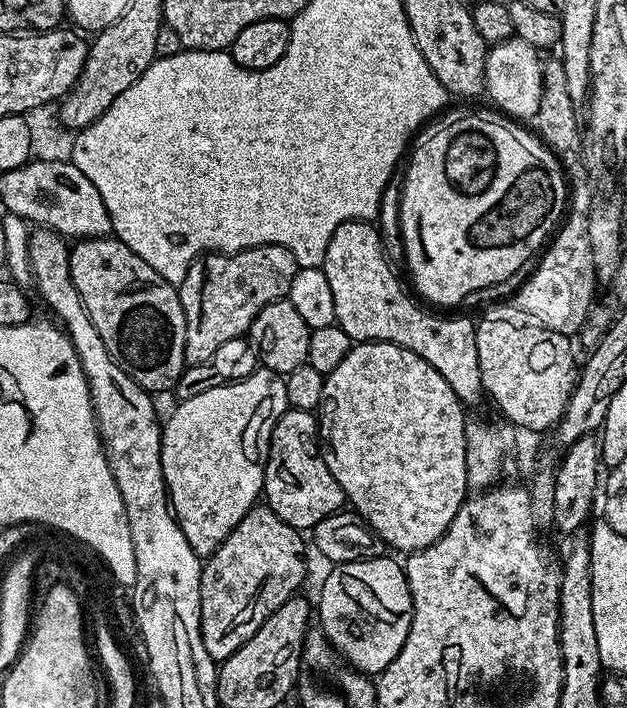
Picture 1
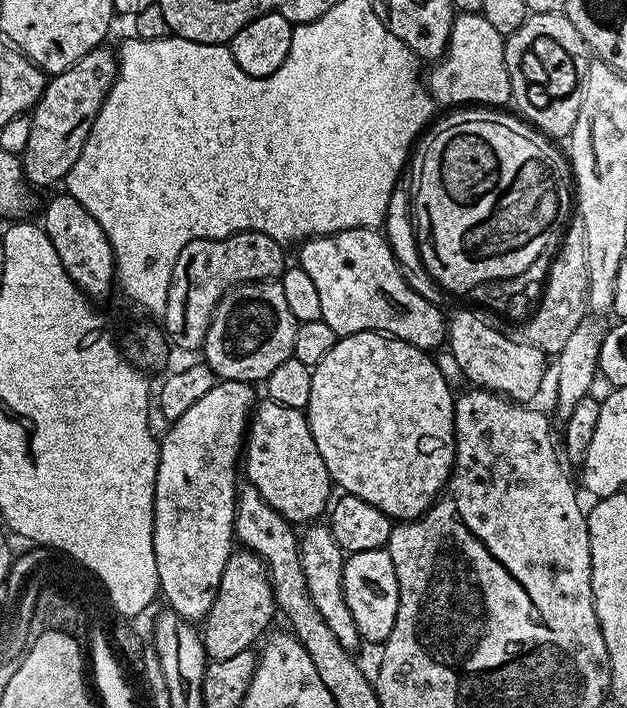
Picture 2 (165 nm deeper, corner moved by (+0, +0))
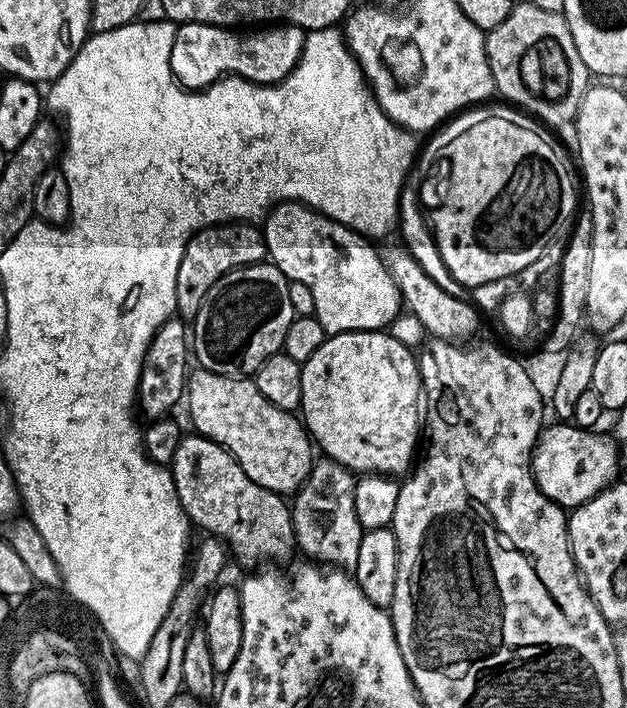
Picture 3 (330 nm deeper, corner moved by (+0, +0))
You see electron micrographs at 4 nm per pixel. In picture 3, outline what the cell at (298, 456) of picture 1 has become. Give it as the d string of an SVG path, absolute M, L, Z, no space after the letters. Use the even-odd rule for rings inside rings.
M193 371L186 385L187 404L188 416L196 427L193 429L222 445L258 486L292 494L304 483L314 463L314 441L301 417L274 406L258 390L255 379Z

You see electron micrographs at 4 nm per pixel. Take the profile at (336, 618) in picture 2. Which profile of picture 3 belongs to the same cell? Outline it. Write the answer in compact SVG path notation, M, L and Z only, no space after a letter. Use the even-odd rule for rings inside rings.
M320 458L313 463L304 483L300 485L291 501L292 529L296 535L296 548L304 551L309 561L319 562L324 566L344 566L344 563L355 561L358 554L358 546L362 546L364 528L358 522L358 516L354 514L354 490L357 477L343 468L338 462L327 458Z

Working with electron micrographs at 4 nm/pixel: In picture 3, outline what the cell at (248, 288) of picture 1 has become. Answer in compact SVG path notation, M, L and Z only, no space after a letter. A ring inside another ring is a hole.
M229 222L212 224L190 238L182 254L182 266L178 266L178 286L176 287L176 312L181 317L195 317L202 306L202 298L230 270L241 268L243 264L261 263L268 255L263 231L252 222Z

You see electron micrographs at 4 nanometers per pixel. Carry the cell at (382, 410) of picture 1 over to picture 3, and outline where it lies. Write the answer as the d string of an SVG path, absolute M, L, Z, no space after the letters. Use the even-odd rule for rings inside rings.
M391 331L338 332L329 335L322 342L322 346L318 346L318 350L314 350L314 354L310 354L310 358L301 367L300 373L302 374L302 398L299 411L302 413L302 423L308 429L308 434L312 437L315 447L319 451L321 448L324 451L321 453L327 459L338 462L353 474L364 474L369 471L368 460L408 460L411 458L412 451L416 448L416 415L420 412L420 396L422 397L420 366L417 353L411 348L402 346L402 342L398 342L398 338L394 338Z

